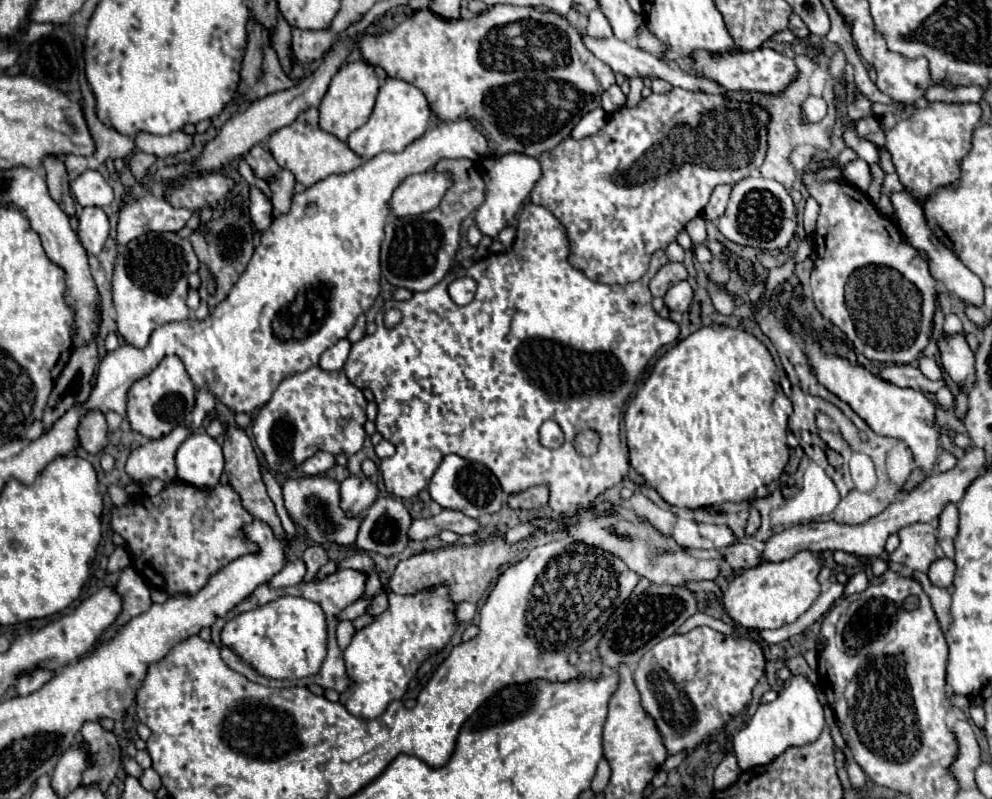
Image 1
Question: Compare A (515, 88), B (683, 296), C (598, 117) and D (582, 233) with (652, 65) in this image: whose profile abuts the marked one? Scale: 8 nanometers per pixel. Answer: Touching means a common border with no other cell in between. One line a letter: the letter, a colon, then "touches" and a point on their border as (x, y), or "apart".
A: touches (595, 55)
B: apart
C: apart
D: touches (699, 88)

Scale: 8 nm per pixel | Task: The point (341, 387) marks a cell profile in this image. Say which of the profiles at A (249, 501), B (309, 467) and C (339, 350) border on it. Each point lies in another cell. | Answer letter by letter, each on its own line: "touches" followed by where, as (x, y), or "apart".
A: touches (253, 442)
B: touches (315, 453)
C: touches (326, 369)

